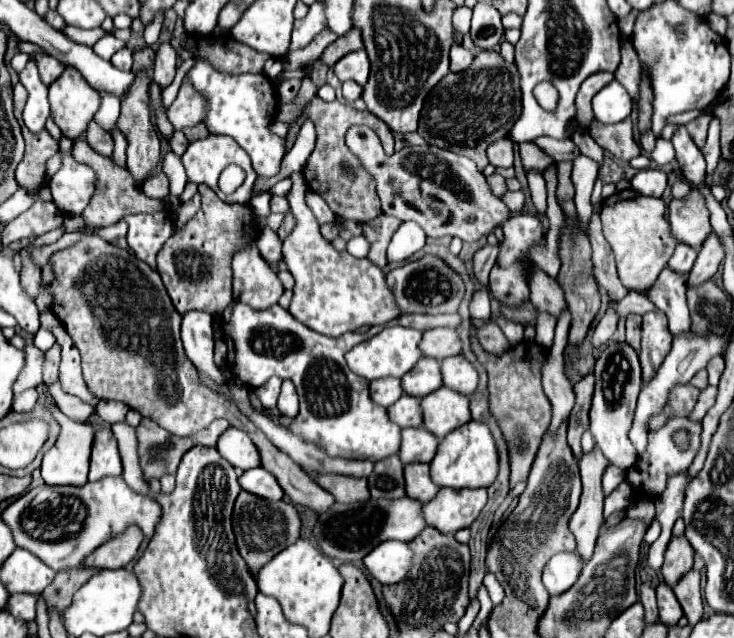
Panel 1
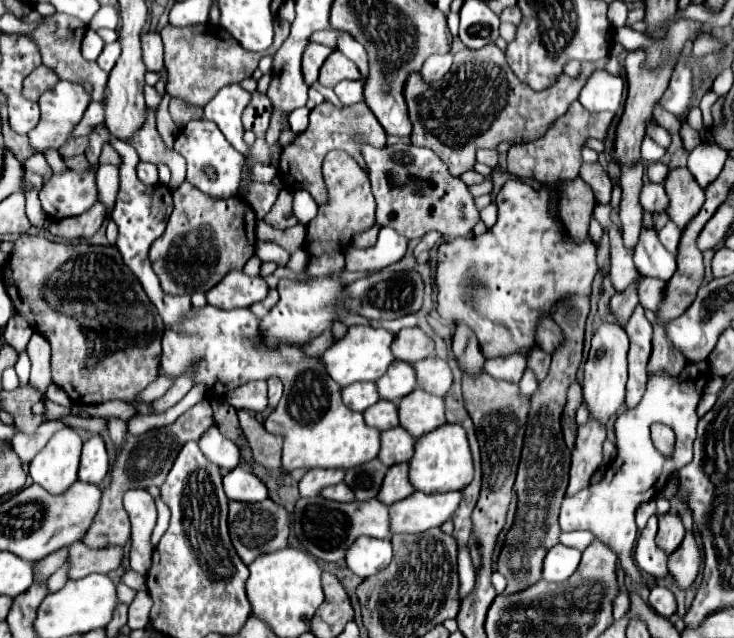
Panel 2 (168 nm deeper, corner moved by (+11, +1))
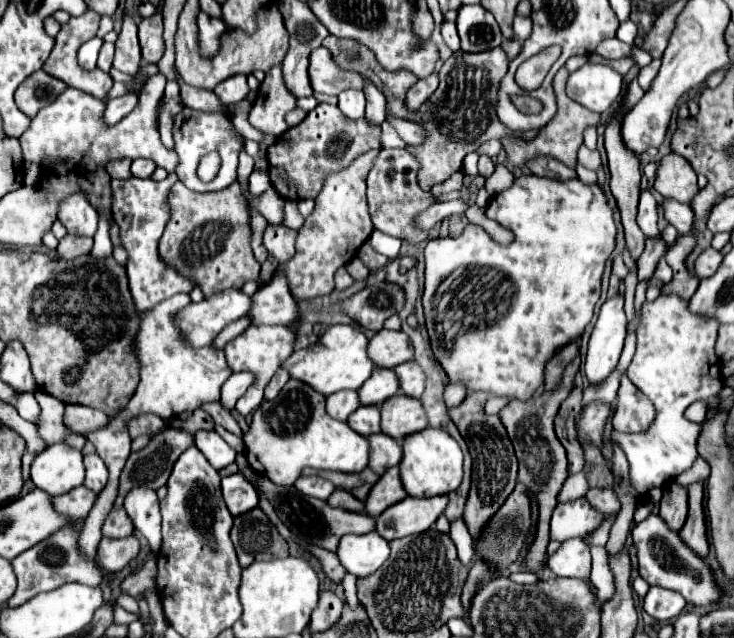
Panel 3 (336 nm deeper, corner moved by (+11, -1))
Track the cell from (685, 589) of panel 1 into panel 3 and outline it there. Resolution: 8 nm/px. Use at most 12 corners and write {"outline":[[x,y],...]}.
{"outline":[[704,485],[688,487],[690,513],[682,539],[706,557],[710,543],[704,515]]}

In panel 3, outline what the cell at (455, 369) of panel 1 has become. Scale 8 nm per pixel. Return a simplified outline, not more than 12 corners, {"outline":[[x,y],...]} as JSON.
{"outline":[[406,361],[394,367],[400,375],[400,391],[418,399],[426,375],[418,363]]}

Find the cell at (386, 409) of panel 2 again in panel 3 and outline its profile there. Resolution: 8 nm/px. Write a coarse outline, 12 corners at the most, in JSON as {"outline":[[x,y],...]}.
{"outline":[[358,407],[346,423],[368,437],[380,431],[380,409]]}

